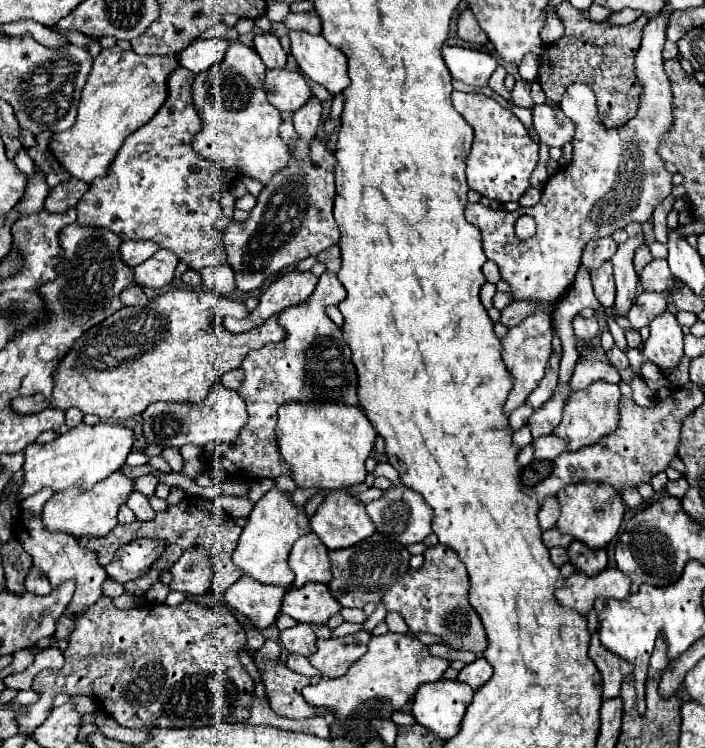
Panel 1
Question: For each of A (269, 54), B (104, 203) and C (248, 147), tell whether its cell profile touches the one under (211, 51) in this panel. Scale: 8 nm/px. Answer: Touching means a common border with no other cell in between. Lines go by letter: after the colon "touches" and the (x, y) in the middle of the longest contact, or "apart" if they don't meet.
A: apart
B: touches (187, 69)
C: touches (216, 63)

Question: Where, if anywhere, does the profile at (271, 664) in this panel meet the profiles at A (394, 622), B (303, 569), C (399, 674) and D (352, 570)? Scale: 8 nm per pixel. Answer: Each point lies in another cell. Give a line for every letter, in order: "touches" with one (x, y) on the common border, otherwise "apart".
A: apart
B: apart
C: touches (313, 704)
D: apart

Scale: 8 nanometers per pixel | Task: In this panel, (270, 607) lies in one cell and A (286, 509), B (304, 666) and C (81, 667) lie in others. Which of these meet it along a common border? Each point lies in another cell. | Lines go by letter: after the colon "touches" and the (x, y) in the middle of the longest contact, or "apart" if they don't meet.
A: touches (263, 582)
B: apart
C: touches (226, 605)

